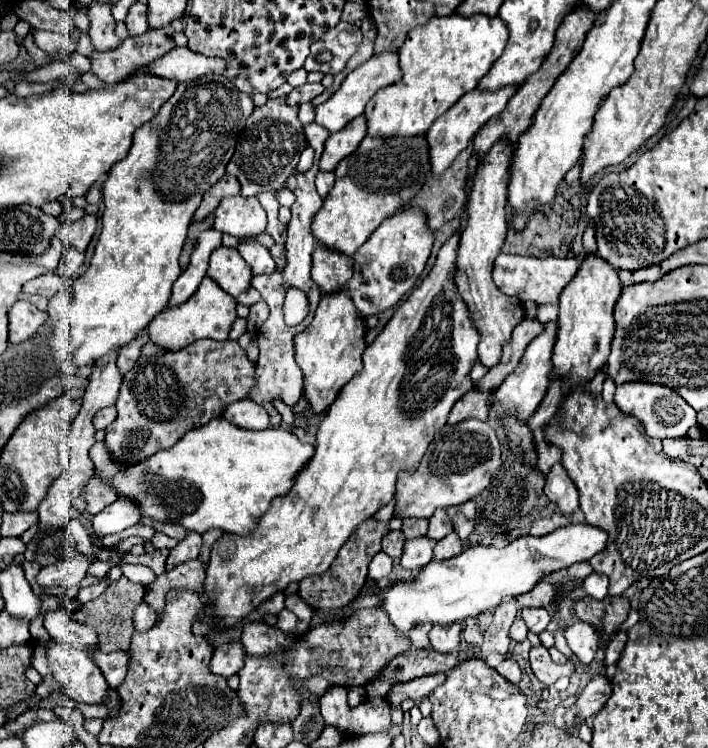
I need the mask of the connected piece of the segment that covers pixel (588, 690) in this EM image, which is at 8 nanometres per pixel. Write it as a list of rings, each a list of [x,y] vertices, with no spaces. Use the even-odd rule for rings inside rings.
[[[595,675],[595,677],[587,683],[587,687],[581,691],[577,703],[565,713],[565,723],[567,723],[567,727],[573,731],[577,717],[587,719],[587,717],[595,715],[595,713],[609,701],[611,693],[613,693],[611,681],[609,681],[605,675]]]

